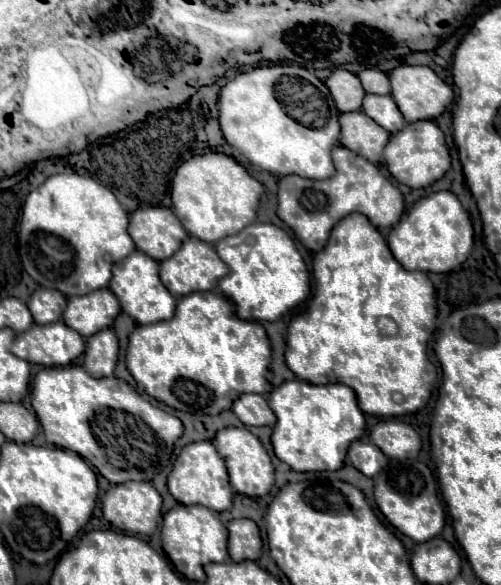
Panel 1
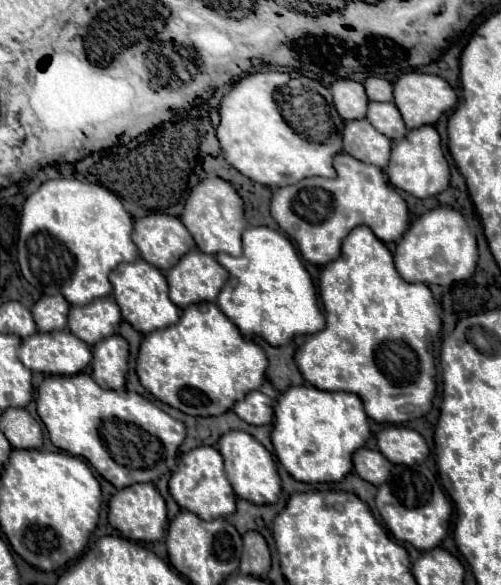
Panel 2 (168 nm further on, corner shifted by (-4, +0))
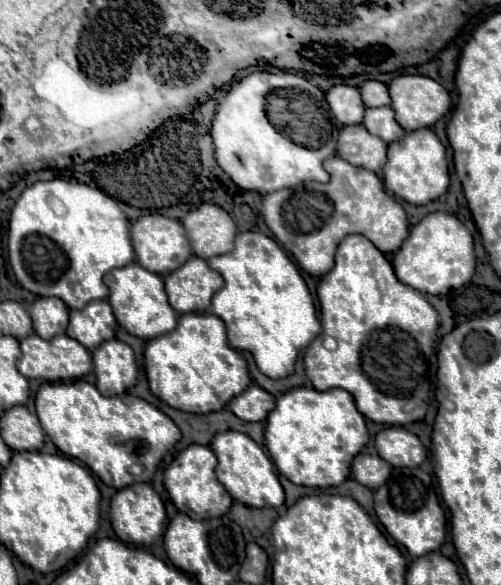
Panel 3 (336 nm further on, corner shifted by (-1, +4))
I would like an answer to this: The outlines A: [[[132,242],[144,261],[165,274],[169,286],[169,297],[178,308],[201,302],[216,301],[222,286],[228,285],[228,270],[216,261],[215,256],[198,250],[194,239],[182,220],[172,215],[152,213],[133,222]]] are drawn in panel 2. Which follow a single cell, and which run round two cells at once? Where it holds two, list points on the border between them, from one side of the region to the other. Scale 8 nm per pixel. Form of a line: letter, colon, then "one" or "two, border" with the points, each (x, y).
A: two, border (195, 247), (191, 248), (164, 273)

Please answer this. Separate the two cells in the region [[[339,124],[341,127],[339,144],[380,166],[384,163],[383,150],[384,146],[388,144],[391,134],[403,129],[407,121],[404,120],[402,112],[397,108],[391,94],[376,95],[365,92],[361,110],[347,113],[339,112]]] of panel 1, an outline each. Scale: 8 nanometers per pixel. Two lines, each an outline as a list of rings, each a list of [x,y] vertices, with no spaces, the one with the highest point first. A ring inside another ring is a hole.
[[[365,92],[361,110],[390,134],[399,132],[407,124],[391,94],[376,95]]]
[[[362,110],[339,112],[339,124],[339,144],[377,166],[384,163],[383,150],[391,137],[390,132],[380,128],[380,125]]]

